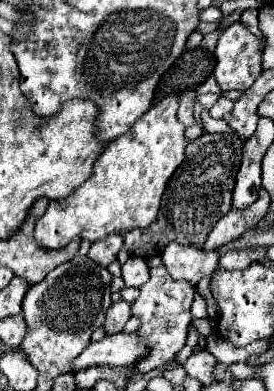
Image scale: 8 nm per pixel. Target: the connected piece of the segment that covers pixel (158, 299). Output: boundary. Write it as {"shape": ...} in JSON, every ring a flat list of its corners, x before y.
{"shape":[[162,265,150,269,148,283,140,289,140,297,132,303,132,315,140,317,140,321,142,321,138,333,150,349,148,355,136,365,142,373,148,373,148,371,172,361,176,357,176,353,184,347,190,319,192,319,190,305,192,305,194,293,196,293,196,289,190,283,170,279,170,275,166,273,166,269]]}

